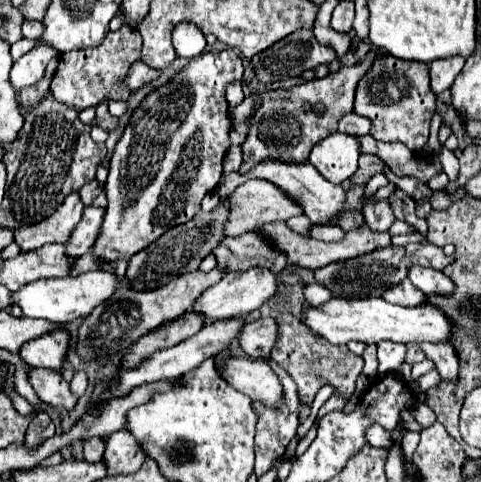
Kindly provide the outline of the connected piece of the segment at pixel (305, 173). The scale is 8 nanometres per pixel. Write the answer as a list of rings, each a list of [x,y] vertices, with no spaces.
[[[262,160],[248,174],[224,174],[222,182],[218,184],[220,198],[226,198],[232,190],[236,190],[240,184],[244,184],[250,178],[262,178],[262,180],[268,180],[274,186],[278,186],[290,200],[294,200],[302,208],[302,214],[312,224],[320,224],[320,226],[328,224],[330,220],[338,218],[344,212],[344,200],[346,200],[344,188],[330,186],[330,182],[326,182],[326,178],[322,178],[322,174],[318,174],[318,170],[314,170],[314,166],[310,166],[310,162],[294,164],[294,162],[282,162],[282,160]]]

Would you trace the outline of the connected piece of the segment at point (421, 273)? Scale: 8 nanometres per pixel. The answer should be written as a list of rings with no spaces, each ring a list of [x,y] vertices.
[[[410,266],[408,280],[424,294],[450,294],[454,290],[454,284],[450,282],[450,278],[426,266]]]

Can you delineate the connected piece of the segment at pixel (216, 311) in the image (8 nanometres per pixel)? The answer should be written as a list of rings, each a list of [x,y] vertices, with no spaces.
[[[246,270],[246,274],[226,274],[218,284],[208,288],[194,300],[192,312],[200,314],[208,320],[212,318],[212,322],[226,320],[226,318],[232,318],[238,314],[248,314],[248,312],[260,308],[268,298],[272,298],[272,294],[278,288],[276,286],[278,282],[280,282],[280,278],[276,274],[270,274],[270,270]]]

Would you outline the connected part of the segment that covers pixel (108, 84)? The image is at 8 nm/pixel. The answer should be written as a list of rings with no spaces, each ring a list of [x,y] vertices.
[[[122,26],[116,32],[108,32],[102,46],[96,50],[78,50],[78,52],[66,52],[60,56],[56,74],[50,84],[50,92],[60,102],[66,102],[66,106],[74,106],[74,110],[84,110],[90,106],[98,106],[104,98],[126,102],[130,96],[130,90],[124,82],[128,76],[130,66],[140,60],[140,48],[142,48],[142,36],[136,28]]]

